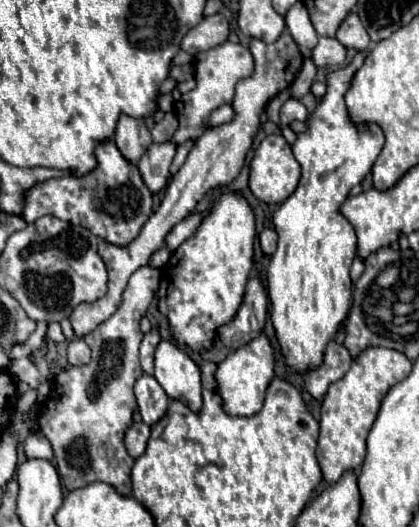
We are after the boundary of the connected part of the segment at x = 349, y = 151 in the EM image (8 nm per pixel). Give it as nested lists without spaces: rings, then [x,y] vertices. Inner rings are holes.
[[[369,50],[359,51],[351,65],[341,69],[339,73],[331,73],[327,79],[327,93],[317,105],[317,109],[309,115],[309,129],[297,135],[293,145],[293,155],[299,161],[303,175],[295,193],[281,203],[281,207],[273,215],[275,231],[279,235],[277,251],[271,257],[267,269],[267,291],[271,301],[271,321],[275,327],[275,335],[285,357],[287,367],[293,373],[305,373],[309,367],[317,367],[321,363],[321,355],[325,355],[325,343],[335,337],[341,323],[345,321],[351,307],[351,279],[349,269],[357,251],[357,237],[351,223],[339,213],[339,207],[347,199],[351,187],[359,185],[363,177],[371,171],[377,155],[383,149],[383,133],[377,125],[353,125],[347,115],[347,107],[343,95],[349,87],[353,73],[361,67],[361,63],[370,54]]]

